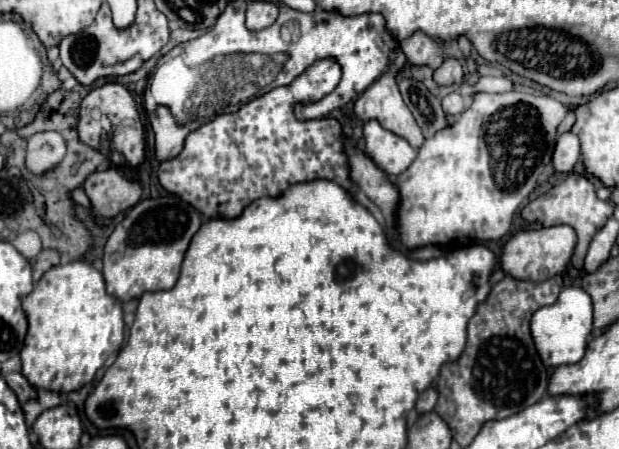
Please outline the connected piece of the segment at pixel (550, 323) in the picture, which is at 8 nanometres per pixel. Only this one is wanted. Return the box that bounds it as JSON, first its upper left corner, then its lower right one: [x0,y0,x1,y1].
[531,287,593,367]

